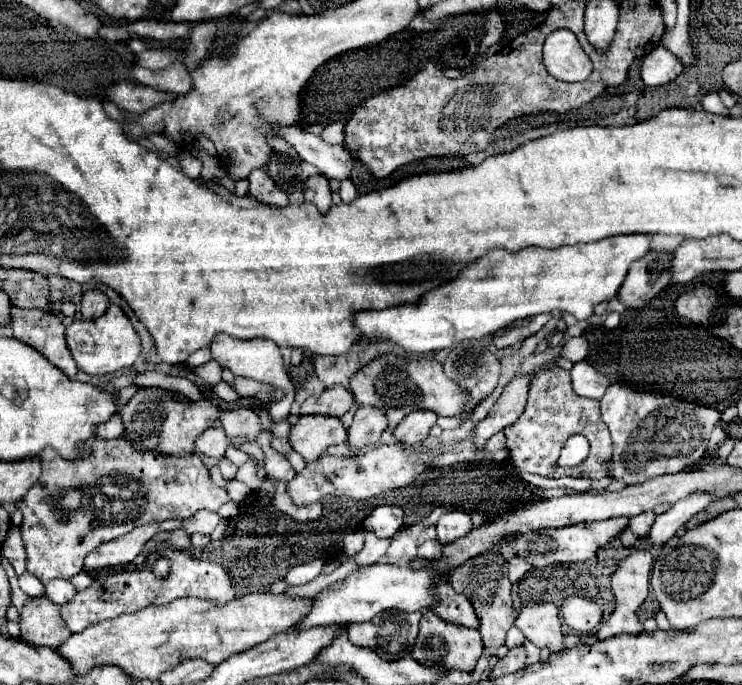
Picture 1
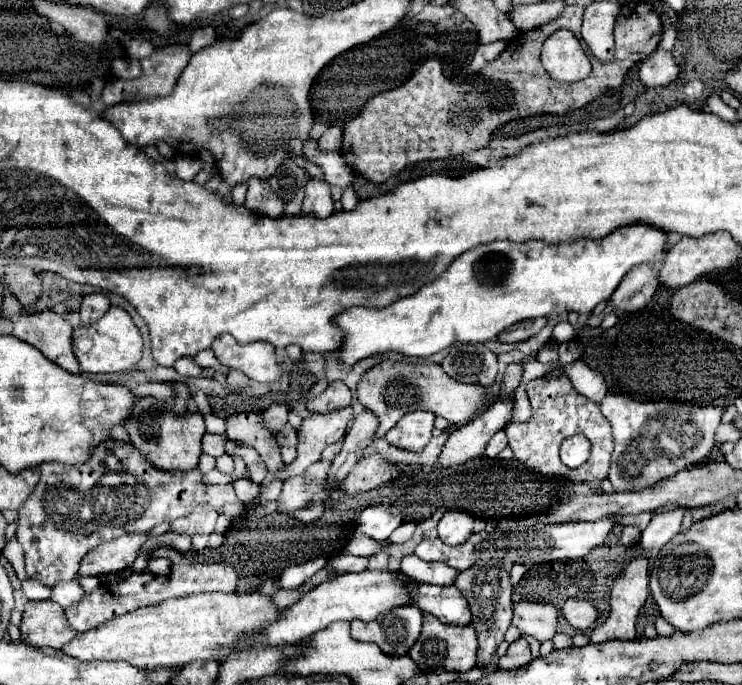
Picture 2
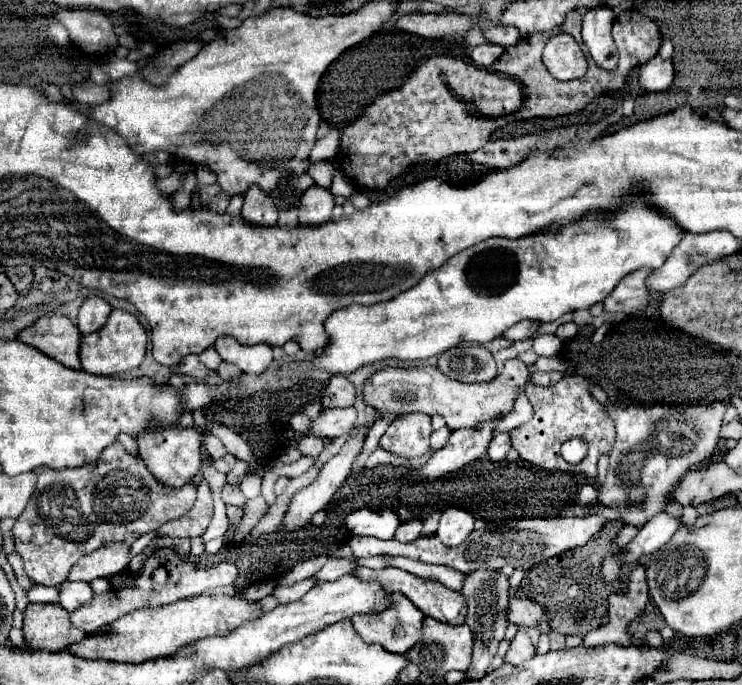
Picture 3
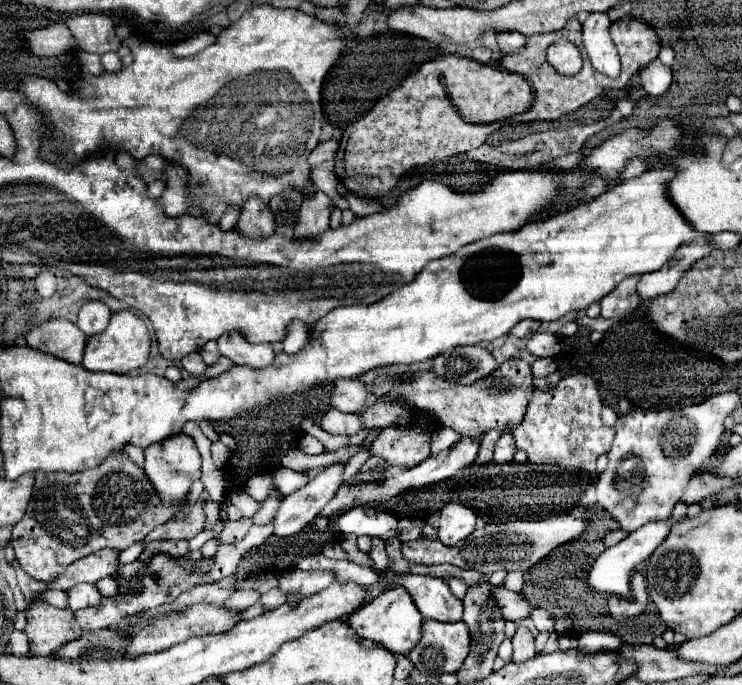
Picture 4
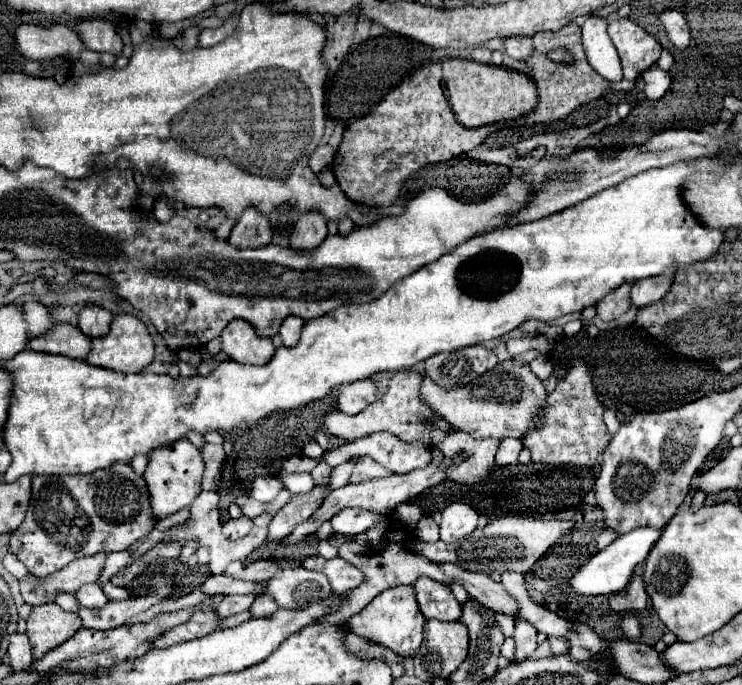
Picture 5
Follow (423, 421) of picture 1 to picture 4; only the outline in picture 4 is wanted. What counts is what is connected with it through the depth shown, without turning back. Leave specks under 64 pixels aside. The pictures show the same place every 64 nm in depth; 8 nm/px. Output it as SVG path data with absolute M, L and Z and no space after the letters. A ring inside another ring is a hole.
M386 428L372 440L368 454L384 458L390 466L414 468L430 456L430 434L420 428Z

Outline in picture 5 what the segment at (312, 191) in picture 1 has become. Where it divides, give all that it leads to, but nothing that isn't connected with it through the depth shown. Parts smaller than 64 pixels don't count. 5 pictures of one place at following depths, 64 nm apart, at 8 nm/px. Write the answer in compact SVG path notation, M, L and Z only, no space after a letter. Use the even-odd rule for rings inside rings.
M300 216L290 236L290 250L310 252L318 248L324 242L324 238L326 238L324 216Z

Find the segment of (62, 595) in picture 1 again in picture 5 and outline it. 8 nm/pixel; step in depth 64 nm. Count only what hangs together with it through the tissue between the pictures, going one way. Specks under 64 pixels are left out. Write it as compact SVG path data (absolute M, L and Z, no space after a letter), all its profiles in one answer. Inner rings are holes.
M86 584L80 592L76 592L76 596L86 608L104 608L110 602L98 584Z

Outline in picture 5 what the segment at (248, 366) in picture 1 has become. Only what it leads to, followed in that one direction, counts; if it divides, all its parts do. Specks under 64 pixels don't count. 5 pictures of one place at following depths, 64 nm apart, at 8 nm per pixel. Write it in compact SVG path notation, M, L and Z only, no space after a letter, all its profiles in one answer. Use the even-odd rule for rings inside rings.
M232 320L222 332L222 350L242 364L266 364L274 354L272 338L264 338L246 320Z

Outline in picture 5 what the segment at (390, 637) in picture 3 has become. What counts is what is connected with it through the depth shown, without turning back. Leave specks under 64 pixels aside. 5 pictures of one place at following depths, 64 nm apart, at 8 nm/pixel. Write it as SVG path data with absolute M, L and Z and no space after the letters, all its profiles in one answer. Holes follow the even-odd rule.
M396 586L396 588L384 590L362 612L352 616L346 626L350 626L348 630L352 630L354 634L370 638L378 644L384 644L386 648L394 650L400 656L414 656L424 636L424 616L416 604L414 586Z

